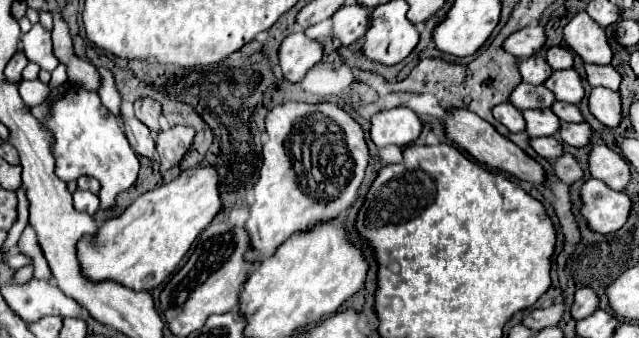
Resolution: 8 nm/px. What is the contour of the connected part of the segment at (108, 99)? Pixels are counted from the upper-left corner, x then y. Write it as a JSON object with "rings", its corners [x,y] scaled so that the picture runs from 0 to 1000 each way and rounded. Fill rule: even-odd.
{"rings":[[[153,204],[156,222],[160,222],[160,251],[156,251],[156,293],[160,305],[185,346],[188,370],[191,370],[191,340],[188,340],[188,275],[182,269],[182,246],[178,246],[178,228],[172,222],[169,204]]]}

